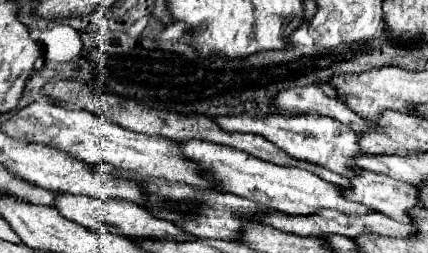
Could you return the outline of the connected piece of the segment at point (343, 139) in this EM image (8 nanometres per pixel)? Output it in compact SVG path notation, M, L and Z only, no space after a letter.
M224 114L224 116L214 116L212 118L222 130L226 132L250 132L250 134L260 134L272 144L276 144L280 150L290 154L296 160L306 160L312 164L318 164L326 170L332 170L342 176L352 176L352 168L356 166L350 156L358 154L358 134L352 132L346 124L326 118L326 116L316 116L316 114L296 114L296 116L284 116L284 114L270 114L270 116L252 116L252 114Z

